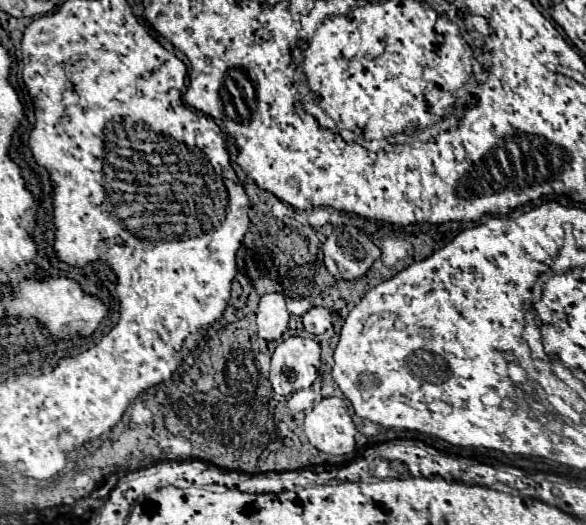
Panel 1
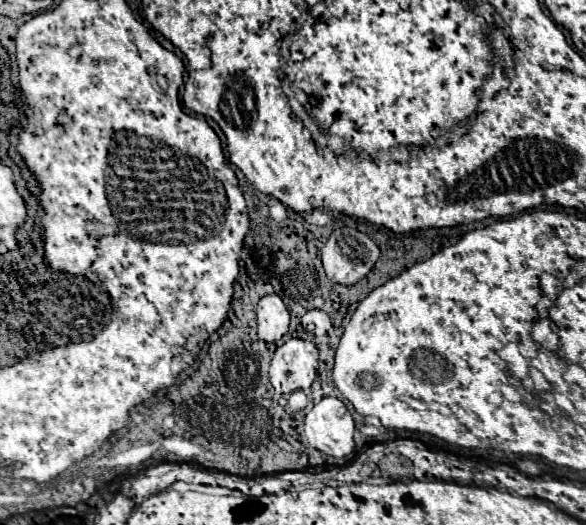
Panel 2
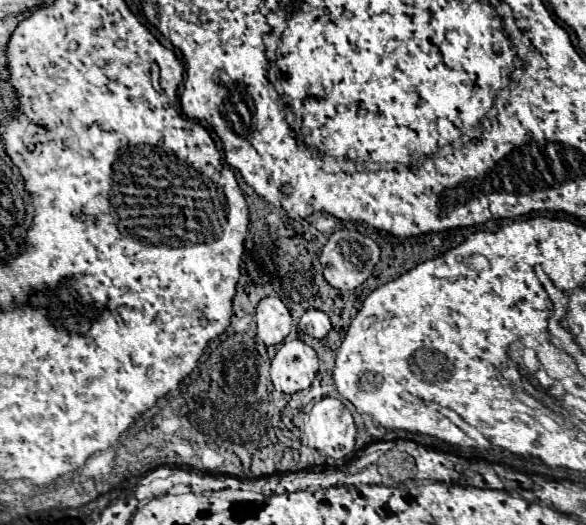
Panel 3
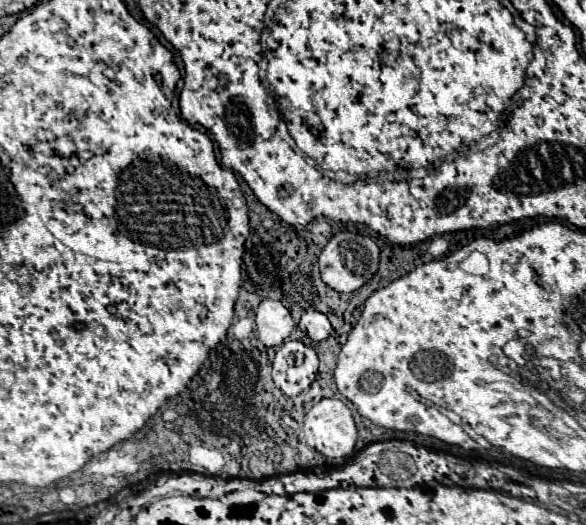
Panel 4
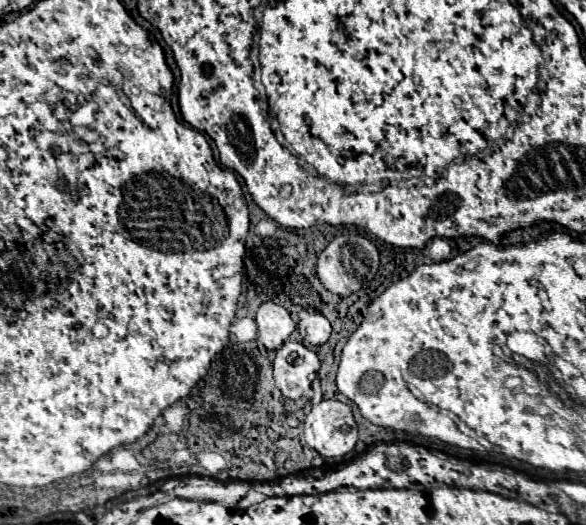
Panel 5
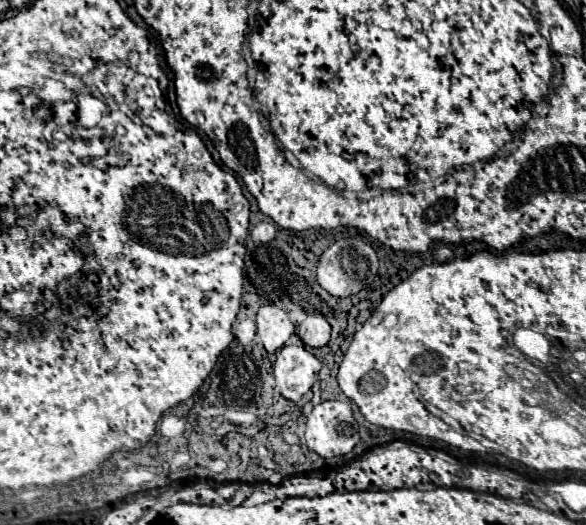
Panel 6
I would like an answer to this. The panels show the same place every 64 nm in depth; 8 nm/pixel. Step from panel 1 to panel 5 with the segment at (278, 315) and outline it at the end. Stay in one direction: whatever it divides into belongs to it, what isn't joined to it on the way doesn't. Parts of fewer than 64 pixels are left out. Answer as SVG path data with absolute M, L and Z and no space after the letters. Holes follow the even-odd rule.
M264 302L258 308L256 324L258 324L258 340L268 350L280 348L296 328L294 320L290 318L290 312L274 302Z

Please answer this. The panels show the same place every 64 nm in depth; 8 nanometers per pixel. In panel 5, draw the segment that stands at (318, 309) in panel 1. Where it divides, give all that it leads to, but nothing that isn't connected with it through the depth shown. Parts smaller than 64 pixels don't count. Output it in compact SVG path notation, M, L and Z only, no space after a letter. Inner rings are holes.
M312 312L298 322L298 332L310 344L324 344L330 338L332 328L330 322L320 312Z

